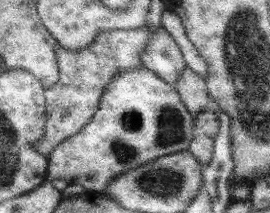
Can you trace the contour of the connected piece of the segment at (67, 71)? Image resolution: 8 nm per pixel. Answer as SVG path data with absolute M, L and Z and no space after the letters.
M152 27L114 30L100 34L90 47L69 51L61 45L55 47L58 61L59 79L51 87L44 88L45 96L45 137L35 143L35 148L49 157L57 144L75 135L85 127L100 105L105 87L117 73L123 73L133 67L141 67L141 53L149 47L152 39Z

